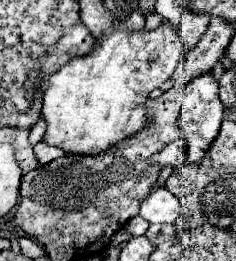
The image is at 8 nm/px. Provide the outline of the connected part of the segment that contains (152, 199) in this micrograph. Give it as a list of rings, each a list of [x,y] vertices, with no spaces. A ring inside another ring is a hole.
[[[161,188],[145,198],[139,216],[149,224],[173,224],[181,214],[181,202],[167,188]]]

